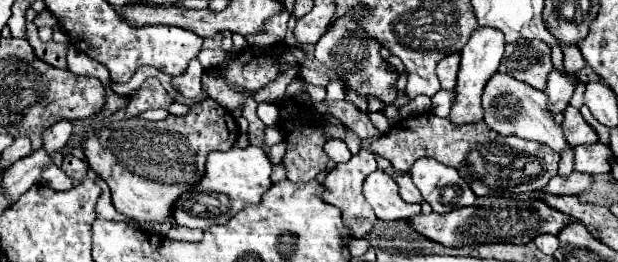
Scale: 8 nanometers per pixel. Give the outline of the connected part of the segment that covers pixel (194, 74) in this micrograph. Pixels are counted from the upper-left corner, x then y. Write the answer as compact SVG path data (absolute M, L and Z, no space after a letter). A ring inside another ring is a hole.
M192 59L190 61L190 67L172 79L172 87L182 93L184 97L190 97L194 101L200 101L202 99L202 85L200 85L200 77L202 77L202 65L198 59Z

